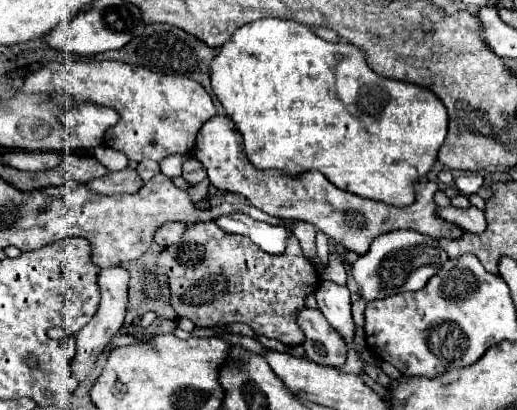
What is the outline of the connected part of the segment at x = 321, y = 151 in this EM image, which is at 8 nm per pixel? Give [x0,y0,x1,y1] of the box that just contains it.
[209,18,447,206]

